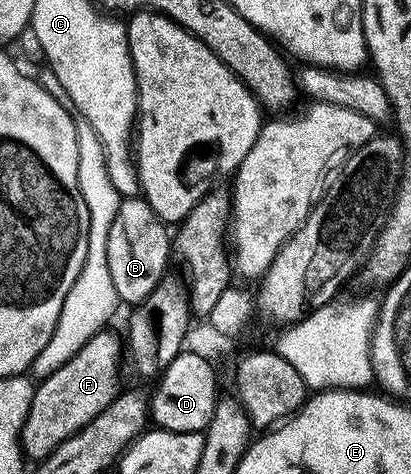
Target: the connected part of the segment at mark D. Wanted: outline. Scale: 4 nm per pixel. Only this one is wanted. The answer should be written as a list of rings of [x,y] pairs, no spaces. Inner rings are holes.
[[[181,351],[177,354],[167,369],[160,373],[155,381],[156,389],[150,392],[150,420],[156,428],[165,428],[168,432],[203,432],[207,428],[210,418],[214,418],[216,401],[216,372],[213,361],[204,360],[197,354]]]

